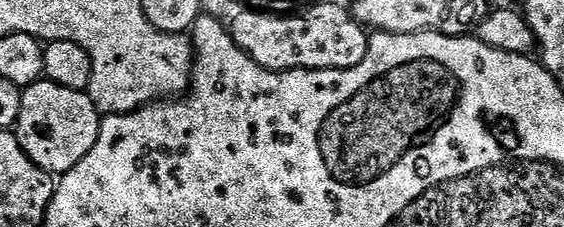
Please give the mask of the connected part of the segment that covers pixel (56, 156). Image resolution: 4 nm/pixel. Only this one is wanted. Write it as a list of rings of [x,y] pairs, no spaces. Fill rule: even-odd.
[[[39,81],[22,91],[16,134],[24,153],[36,166],[49,171],[51,176],[61,177],[86,156],[88,149],[92,149],[92,145],[96,145],[99,122],[100,112],[87,92],[64,89],[64,85],[56,85],[49,81]]]

